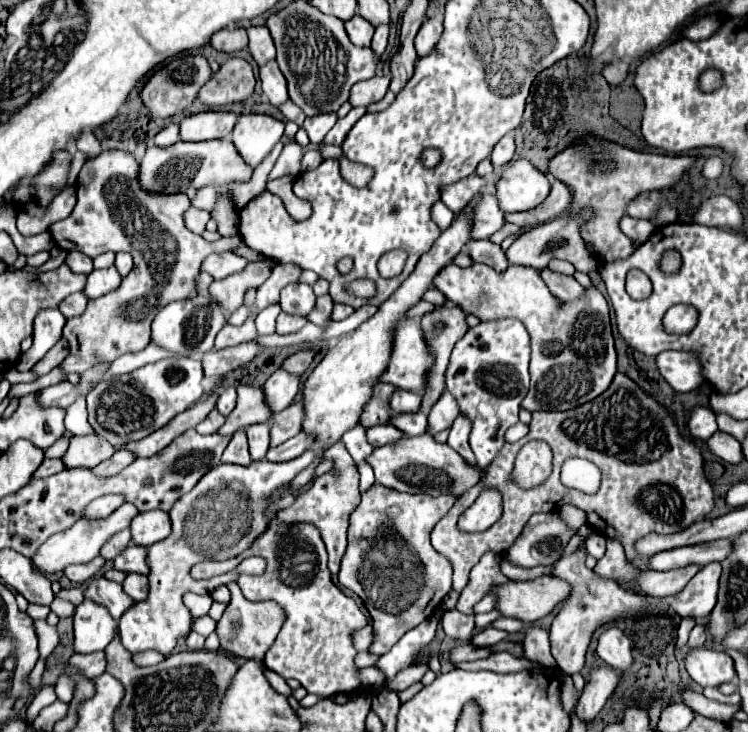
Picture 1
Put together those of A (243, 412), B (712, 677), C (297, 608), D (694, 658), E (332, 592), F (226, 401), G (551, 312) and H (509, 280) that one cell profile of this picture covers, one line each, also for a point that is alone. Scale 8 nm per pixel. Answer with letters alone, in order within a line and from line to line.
A
B D
C E
F
G H

